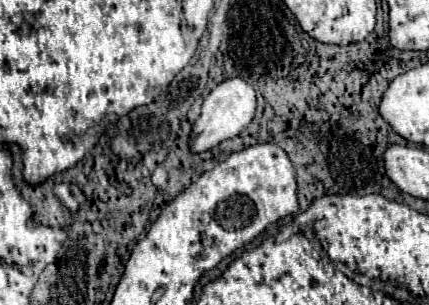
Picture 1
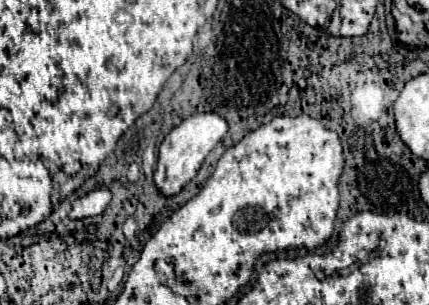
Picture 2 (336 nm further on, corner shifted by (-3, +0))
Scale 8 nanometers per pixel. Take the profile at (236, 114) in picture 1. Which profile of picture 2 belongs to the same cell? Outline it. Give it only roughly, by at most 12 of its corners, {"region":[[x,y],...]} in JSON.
{"region":[[216,113],[184,119],[164,137],[154,171],[164,197],[198,173],[222,141]]}

